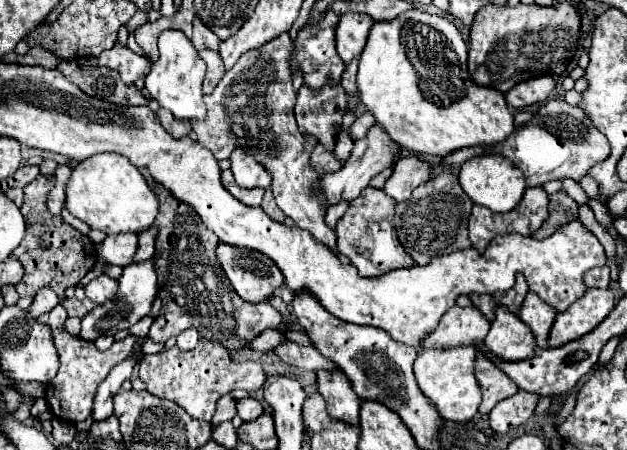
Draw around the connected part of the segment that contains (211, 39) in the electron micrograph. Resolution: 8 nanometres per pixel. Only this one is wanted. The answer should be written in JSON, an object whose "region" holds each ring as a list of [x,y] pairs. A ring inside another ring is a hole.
{"region":[[[195,17],[195,21],[193,21],[191,43],[193,43],[193,47],[197,51],[203,51],[203,49],[219,49],[219,37],[199,17]]]}

